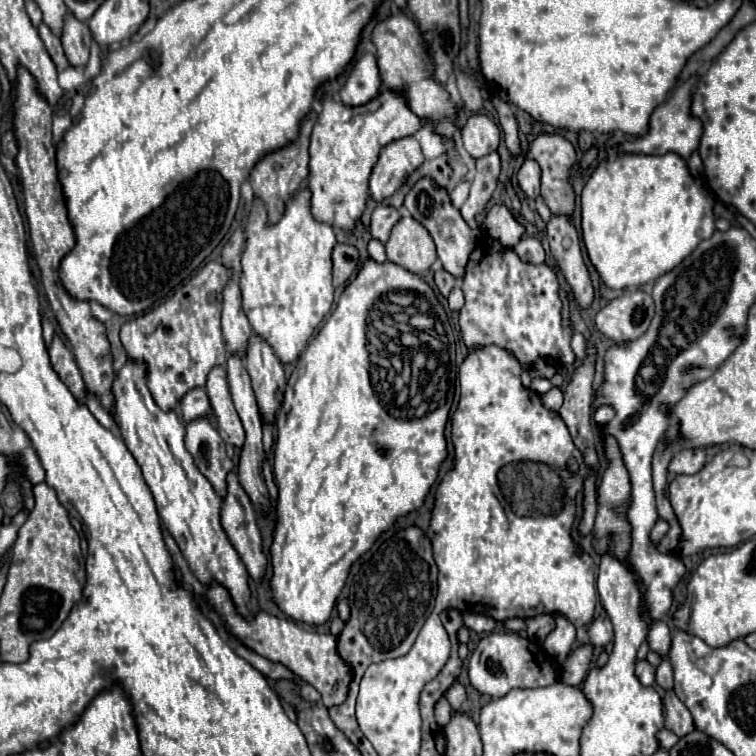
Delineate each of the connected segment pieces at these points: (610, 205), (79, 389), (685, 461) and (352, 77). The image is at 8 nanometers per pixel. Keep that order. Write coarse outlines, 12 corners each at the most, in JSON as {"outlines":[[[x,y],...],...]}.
{"outlines":[[[620,154],[582,190],[604,286],[644,286],[714,234],[686,162]],[[54,336],[48,352],[58,378],[78,404],[90,392],[74,354]],[[704,448],[680,450],[668,470],[694,474],[706,464]],[[374,54],[352,66],[340,98],[362,106],[380,92]]]}

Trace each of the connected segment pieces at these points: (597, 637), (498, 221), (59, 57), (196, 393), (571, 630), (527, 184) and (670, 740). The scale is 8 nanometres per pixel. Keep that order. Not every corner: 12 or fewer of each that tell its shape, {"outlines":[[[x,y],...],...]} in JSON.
{"outlines":[[[598,616],[588,634],[594,646],[604,646],[614,638],[610,618]],[[504,204],[490,208],[484,228],[514,248],[526,232]],[[46,24],[38,26],[58,72],[68,66],[60,38]],[[192,388],[182,396],[186,422],[212,416],[206,390]],[[556,616],[556,630],[544,640],[550,660],[562,664],[576,628]],[[526,158],[518,184],[526,196],[540,194],[540,164]],[[662,728],[658,732],[660,746],[670,750],[680,738]]]}

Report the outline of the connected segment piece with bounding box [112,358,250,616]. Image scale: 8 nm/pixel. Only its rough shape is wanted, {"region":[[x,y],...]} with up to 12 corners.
{"region":[[148,364],[112,382],[114,418],[162,524],[202,584],[248,614],[248,572],[222,498],[148,390]]}

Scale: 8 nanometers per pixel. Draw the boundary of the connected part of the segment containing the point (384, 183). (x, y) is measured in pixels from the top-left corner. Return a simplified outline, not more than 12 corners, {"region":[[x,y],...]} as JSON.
{"region":[[414,136],[382,148],[370,176],[374,202],[390,198],[424,162]]}

